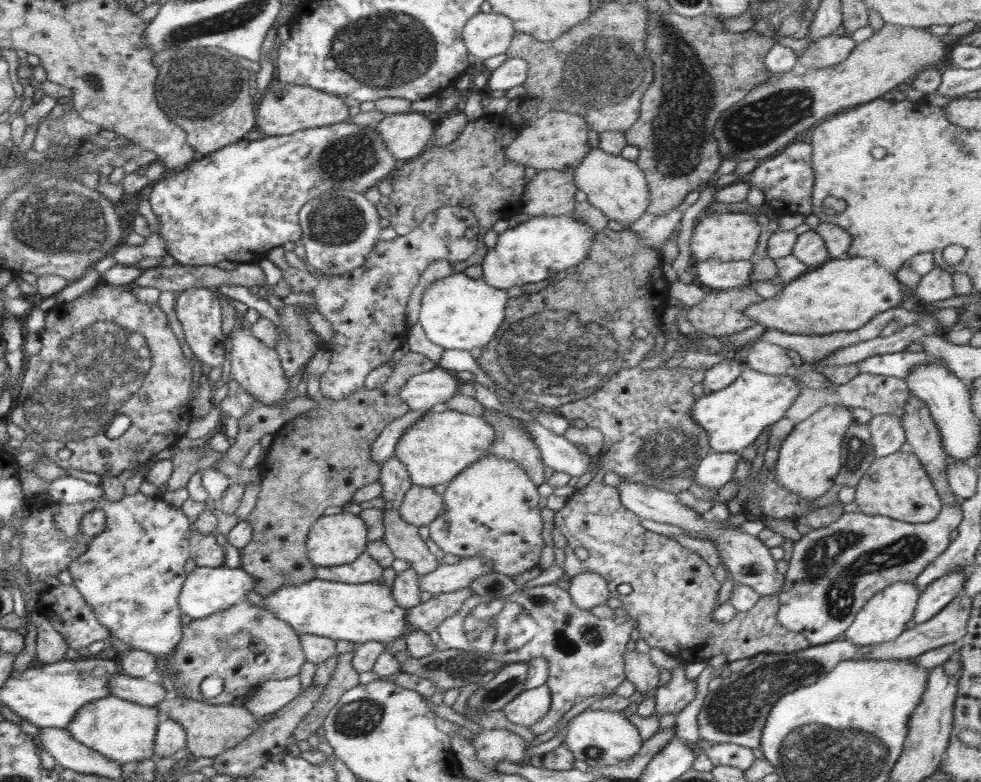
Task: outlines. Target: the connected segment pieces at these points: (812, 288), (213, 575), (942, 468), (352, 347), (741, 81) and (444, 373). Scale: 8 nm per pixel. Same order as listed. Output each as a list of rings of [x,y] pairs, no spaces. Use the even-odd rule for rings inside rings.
[[[847,257],[831,259],[814,272],[802,274],[786,283],[774,297],[750,304],[744,313],[756,324],[788,334],[826,335],[852,331],[867,324],[880,312],[899,306],[904,287],[892,272],[881,268],[877,260]]]
[[[197,566],[187,574],[178,597],[178,604],[182,614],[187,614],[193,619],[201,619],[235,605],[241,598],[247,596],[249,590],[254,590],[254,580],[240,567]]]
[[[910,392],[910,398],[906,400],[906,408],[904,409],[906,409],[906,414],[902,416],[901,423],[905,430],[905,442],[912,446],[911,452],[920,460],[921,466],[932,481],[942,504],[960,505],[961,500],[956,498],[956,495],[950,490],[947,479],[946,451],[944,451],[944,445],[942,445],[942,437],[940,436],[940,431],[938,431],[938,425],[934,423],[928,407]]]
[[[442,207],[428,214],[424,221],[409,234],[398,236],[388,242],[378,242],[374,246],[374,252],[370,254],[361,268],[356,268],[344,275],[330,277],[314,276],[307,270],[304,272],[290,268],[289,262],[285,260],[283,246],[269,251],[267,259],[281,267],[282,277],[292,287],[292,292],[310,293],[315,300],[315,310],[326,317],[331,322],[331,328],[334,328],[335,338],[331,342],[323,342],[320,347],[323,350],[330,350],[332,355],[328,369],[319,377],[319,395],[332,400],[342,400],[350,396],[364,386],[370,371],[381,364],[388,363],[394,351],[406,345],[409,336],[408,325],[405,321],[407,304],[422,274],[430,264],[436,261],[442,260],[452,264],[467,260],[476,251],[478,234],[477,216],[472,210],[461,207]]]
[[[649,12],[646,18],[646,53],[654,65],[654,80],[641,98],[638,120],[623,132],[628,145],[639,148],[639,157],[635,160],[642,169],[650,192],[650,203],[646,213],[661,216],[672,208],[684,205],[687,194],[706,187],[710,176],[716,174],[723,158],[718,151],[714,137],[714,127],[720,114],[742,98],[748,96],[754,86],[772,78],[765,64],[765,56],[777,45],[790,47],[797,57],[809,45],[810,38],[784,36],[775,40],[762,36],[754,30],[734,33],[726,30],[716,16],[702,14],[696,17],[682,16],[676,12]]]
[[[433,366],[422,374],[410,376],[398,395],[408,403],[410,409],[434,408],[458,395],[459,383],[456,375],[448,369]]]

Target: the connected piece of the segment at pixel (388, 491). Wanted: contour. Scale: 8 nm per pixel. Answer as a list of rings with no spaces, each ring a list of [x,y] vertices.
[[[388,457],[381,466],[381,476],[378,482],[382,485],[384,498],[383,509],[398,509],[403,498],[413,487],[406,465],[398,460],[398,457]]]

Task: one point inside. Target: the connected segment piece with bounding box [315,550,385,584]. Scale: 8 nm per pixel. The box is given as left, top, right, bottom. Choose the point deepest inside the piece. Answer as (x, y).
(364, 569)

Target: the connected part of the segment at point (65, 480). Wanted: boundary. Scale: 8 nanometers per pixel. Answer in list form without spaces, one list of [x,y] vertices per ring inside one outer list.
[[[64,476],[50,482],[46,492],[52,496],[55,504],[84,504],[84,502],[98,502],[105,496],[102,486],[91,484],[80,478]]]

